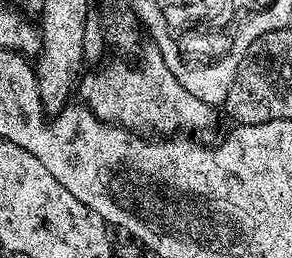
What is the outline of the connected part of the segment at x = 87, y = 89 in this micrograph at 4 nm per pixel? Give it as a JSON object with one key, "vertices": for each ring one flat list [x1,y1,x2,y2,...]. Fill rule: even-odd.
{"vertices":[[144,45,139,60,139,66,130,66,127,60,115,60,119,62,100,65,91,68,87,75,84,73,77,82,78,97,83,97,80,98,82,105,103,122,113,122,128,130,150,132,155,136,207,130,214,124,215,110,207,103,210,101,206,97,193,96,193,92,185,88,173,72,169,72,169,64,165,64,156,46]]}

